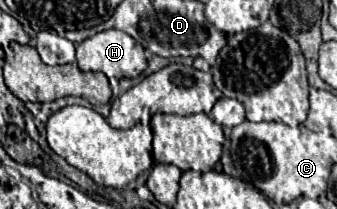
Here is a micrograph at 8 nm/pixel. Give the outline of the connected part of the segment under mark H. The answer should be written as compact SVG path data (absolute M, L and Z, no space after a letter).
M104 30L98 32L84 42L76 44L76 62L80 70L100 70L108 78L136 78L146 70L146 56L144 56L144 46L136 42L132 36L128 36L122 30Z

